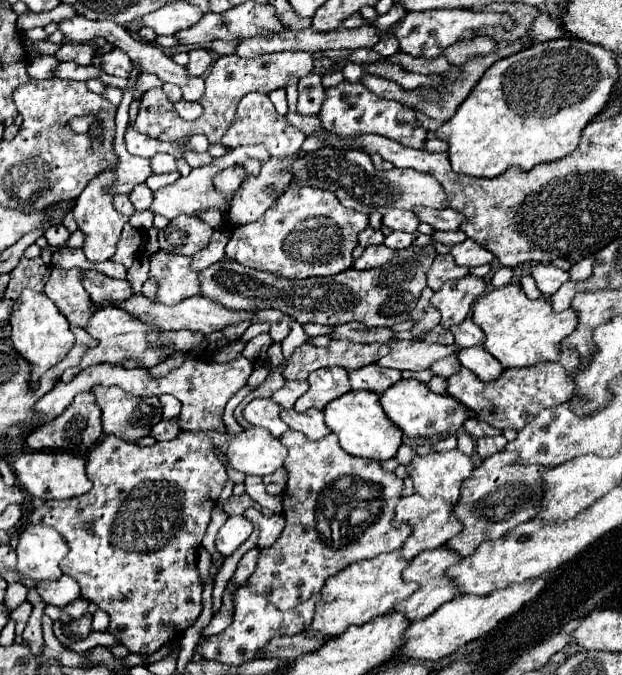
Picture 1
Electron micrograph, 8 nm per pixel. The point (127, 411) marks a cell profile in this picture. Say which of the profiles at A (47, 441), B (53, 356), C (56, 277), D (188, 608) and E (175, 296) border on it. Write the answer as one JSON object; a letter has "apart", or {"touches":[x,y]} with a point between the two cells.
{"A":{"touches":[99,410]},"B":"apart","C":"apart","D":{"touches":[120,438]},"E":"apart"}

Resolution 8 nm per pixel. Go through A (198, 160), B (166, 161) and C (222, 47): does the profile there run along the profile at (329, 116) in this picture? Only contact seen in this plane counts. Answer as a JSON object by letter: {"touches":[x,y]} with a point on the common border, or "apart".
{"A":"apart","B":"apart","C":"apart"}

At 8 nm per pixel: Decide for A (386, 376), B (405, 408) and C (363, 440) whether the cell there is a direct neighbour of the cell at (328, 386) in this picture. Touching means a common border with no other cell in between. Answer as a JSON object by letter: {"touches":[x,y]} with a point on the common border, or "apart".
{"A":{"touches":[348,381]},"B":"apart","C":{"touches":[336,398]}}

